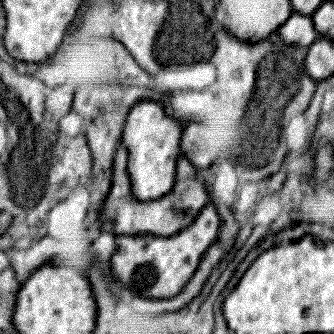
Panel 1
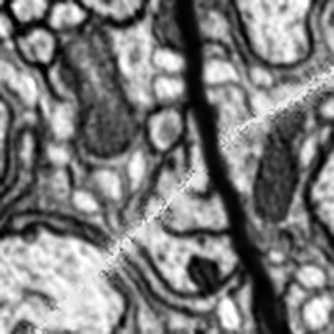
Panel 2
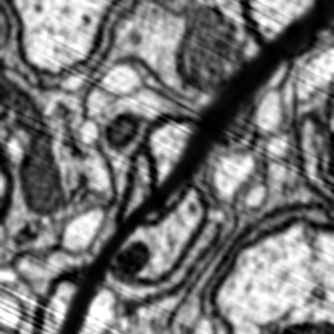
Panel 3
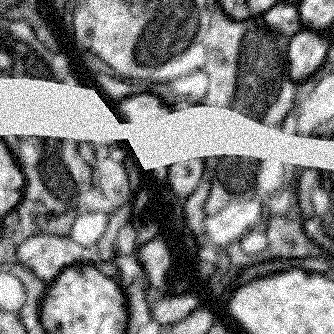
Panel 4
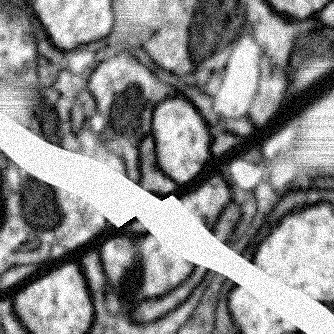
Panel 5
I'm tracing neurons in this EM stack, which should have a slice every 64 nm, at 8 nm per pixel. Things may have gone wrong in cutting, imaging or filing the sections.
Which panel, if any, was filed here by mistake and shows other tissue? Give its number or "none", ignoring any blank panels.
none

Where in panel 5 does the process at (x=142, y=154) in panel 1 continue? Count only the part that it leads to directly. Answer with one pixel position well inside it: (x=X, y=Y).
(x=180, y=135)

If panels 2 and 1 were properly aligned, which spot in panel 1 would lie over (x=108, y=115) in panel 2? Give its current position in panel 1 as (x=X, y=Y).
(x=259, y=129)

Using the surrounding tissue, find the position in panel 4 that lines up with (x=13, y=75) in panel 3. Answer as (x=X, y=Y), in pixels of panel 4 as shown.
(x=20, y=31)

